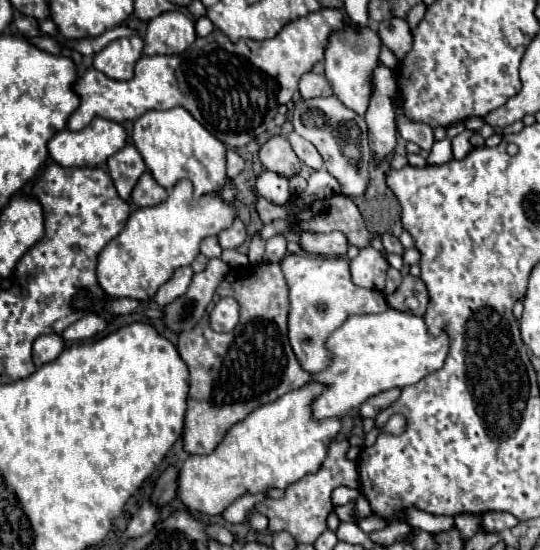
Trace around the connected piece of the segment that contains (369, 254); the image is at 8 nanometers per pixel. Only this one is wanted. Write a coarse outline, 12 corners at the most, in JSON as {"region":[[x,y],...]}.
{"region":[[371,246],[351,262],[355,286],[383,290],[387,260]]}

